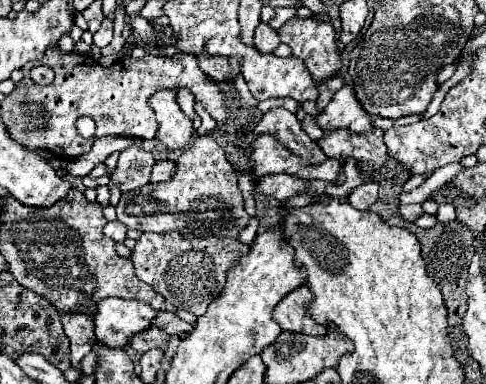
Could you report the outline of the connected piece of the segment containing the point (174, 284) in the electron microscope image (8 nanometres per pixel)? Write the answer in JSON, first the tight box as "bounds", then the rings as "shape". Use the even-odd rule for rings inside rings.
{"bounds":[131,230,247,316],"shape":[[[173,230],[165,234],[143,232],[131,252],[131,264],[139,280],[151,284],[169,304],[201,316],[209,304],[221,294],[225,286],[225,272],[241,256],[247,254],[247,246],[237,238],[187,238],[183,232]]]}

